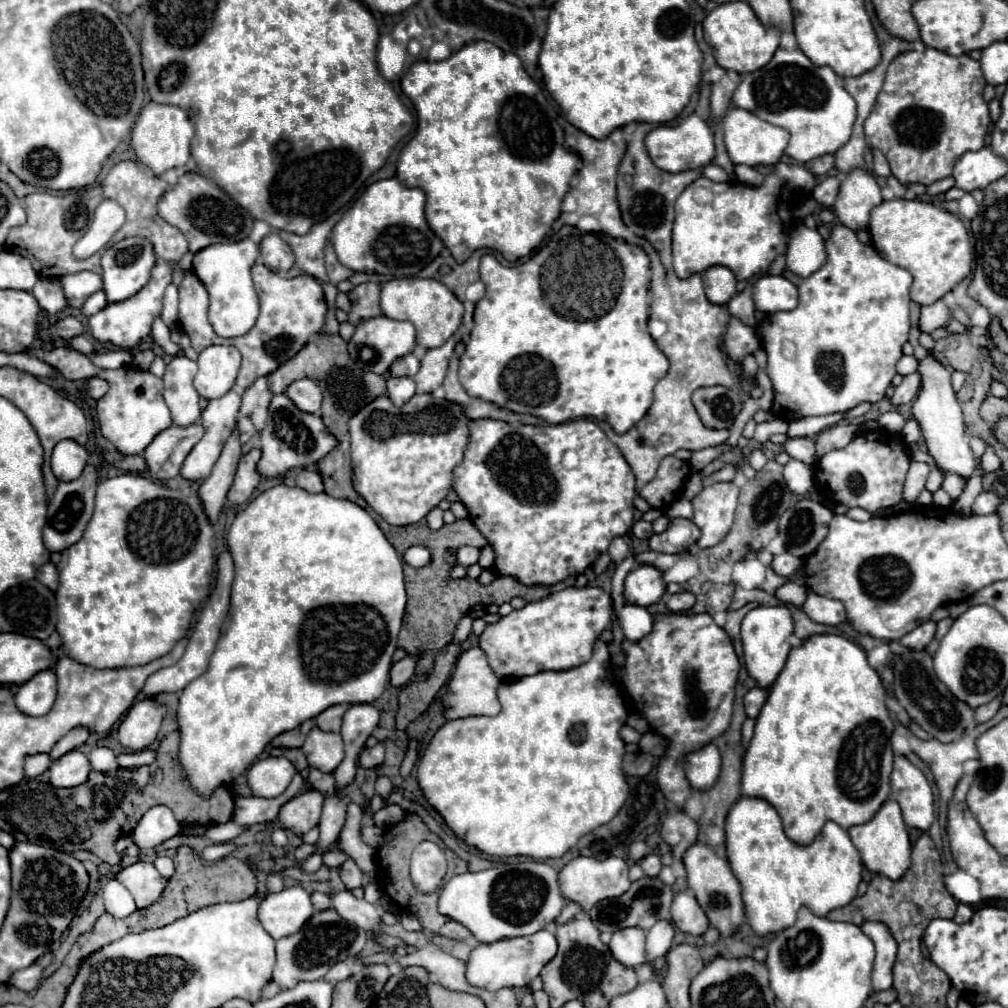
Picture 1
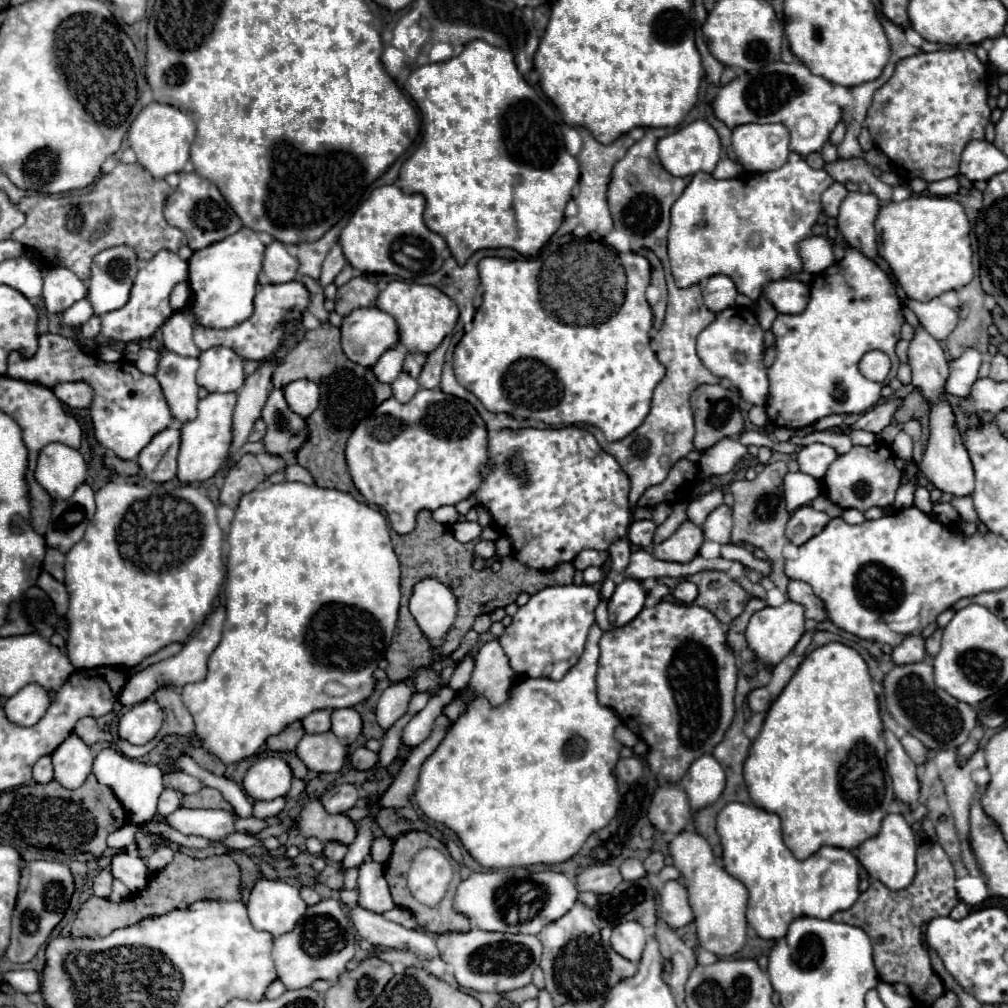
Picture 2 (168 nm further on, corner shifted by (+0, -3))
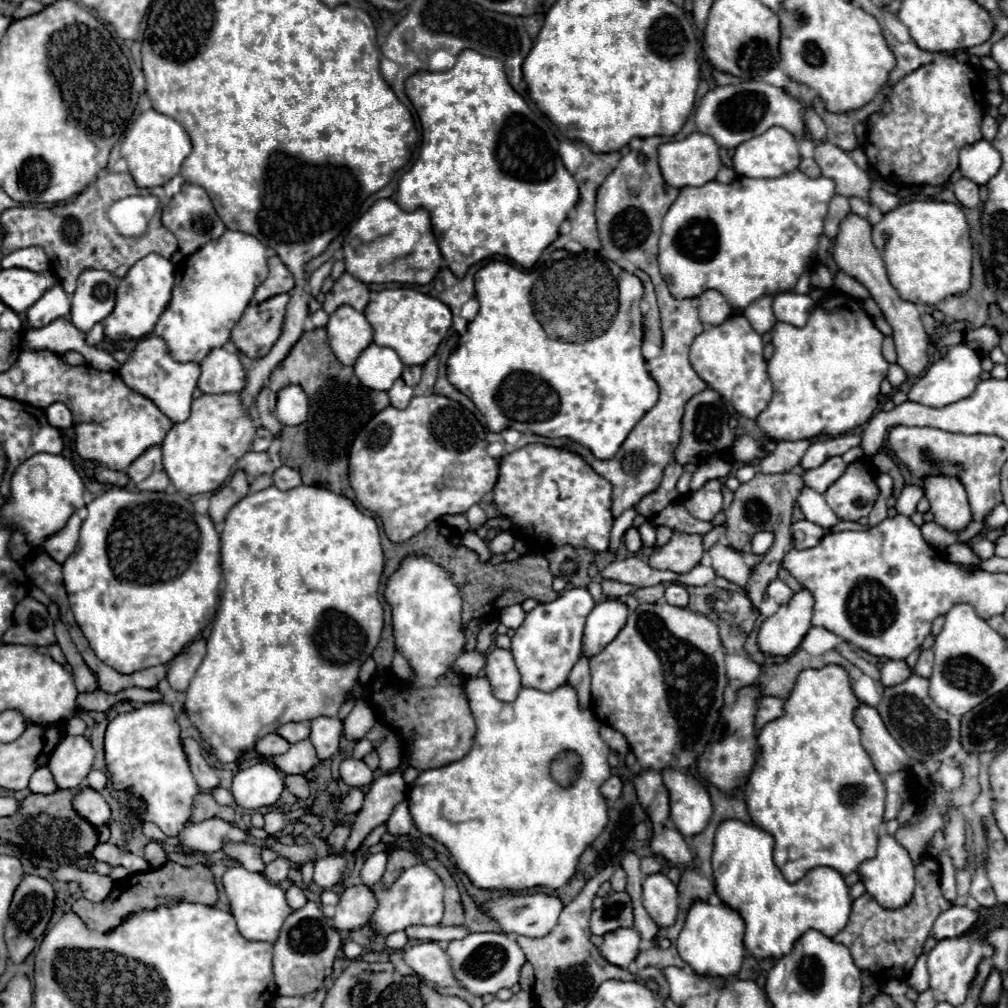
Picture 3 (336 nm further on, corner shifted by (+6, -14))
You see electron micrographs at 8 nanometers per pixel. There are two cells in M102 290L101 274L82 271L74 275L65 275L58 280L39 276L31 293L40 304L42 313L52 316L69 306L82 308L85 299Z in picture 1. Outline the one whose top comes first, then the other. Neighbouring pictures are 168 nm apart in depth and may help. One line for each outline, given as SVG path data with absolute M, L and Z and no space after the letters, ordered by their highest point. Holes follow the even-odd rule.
M82 271L74 275L65 275L57 280L64 288L66 300L70 307L82 308L85 299L93 293L103 290L103 279L99 273Z
M39 276L31 293L36 297L42 313L46 316L56 315L69 307L64 288L56 279Z

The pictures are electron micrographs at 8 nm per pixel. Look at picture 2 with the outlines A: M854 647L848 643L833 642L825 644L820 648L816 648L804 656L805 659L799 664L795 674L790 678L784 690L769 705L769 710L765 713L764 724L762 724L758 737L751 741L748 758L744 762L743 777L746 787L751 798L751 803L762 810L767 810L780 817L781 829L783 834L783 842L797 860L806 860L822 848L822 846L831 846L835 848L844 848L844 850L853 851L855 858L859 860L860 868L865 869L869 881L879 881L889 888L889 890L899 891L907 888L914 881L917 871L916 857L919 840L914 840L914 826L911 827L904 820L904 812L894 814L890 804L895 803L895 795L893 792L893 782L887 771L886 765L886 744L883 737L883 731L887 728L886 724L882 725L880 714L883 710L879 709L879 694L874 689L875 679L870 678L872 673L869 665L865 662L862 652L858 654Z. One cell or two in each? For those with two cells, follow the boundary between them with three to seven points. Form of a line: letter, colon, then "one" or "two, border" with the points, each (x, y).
A: two, border (891, 811), (881, 821), (877, 833), (852, 850)

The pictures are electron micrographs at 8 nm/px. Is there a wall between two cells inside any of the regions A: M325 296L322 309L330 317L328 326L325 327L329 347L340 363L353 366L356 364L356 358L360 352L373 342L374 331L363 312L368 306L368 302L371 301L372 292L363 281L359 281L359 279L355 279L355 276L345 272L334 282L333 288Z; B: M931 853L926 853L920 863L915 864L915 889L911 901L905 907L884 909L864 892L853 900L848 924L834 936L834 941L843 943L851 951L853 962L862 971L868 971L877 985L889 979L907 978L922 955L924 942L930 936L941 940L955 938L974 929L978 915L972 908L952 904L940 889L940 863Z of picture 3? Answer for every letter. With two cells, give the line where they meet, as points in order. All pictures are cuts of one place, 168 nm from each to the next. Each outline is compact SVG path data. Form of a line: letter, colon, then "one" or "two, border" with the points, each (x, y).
A: two, border (362, 312), (347, 304), (343, 304), (338, 306), (329, 315)
B: two, border (952, 906), (946, 909), (932, 923), (931, 935)

